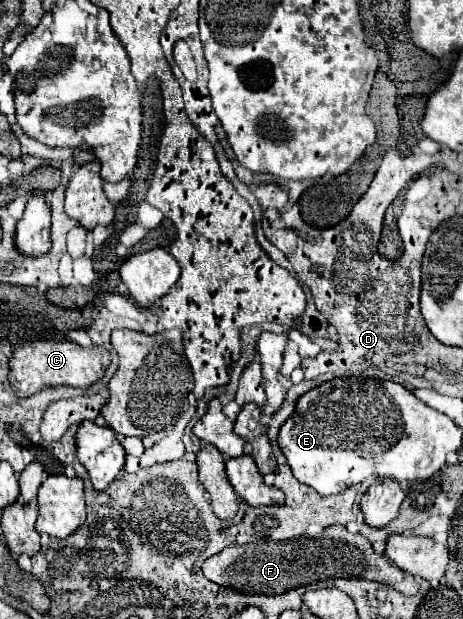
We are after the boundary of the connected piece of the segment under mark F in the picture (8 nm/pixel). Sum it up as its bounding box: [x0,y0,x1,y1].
[202,525,418,596]

